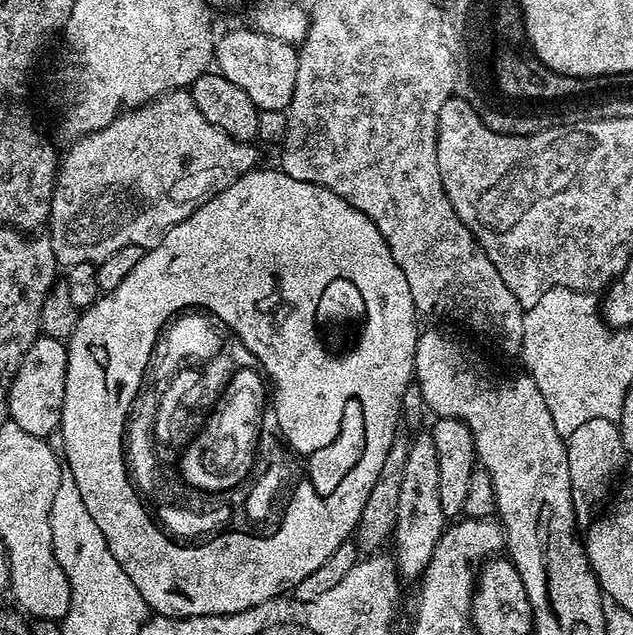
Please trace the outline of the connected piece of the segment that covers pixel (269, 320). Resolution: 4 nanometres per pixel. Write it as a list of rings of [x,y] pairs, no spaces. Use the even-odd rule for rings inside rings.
[[[257,169],[238,177],[238,181],[234,181],[234,185],[230,185],[226,189],[222,189],[222,193],[210,197],[193,215],[186,217],[186,221],[182,221],[164,232],[160,244],[145,250],[142,261],[138,261],[138,265],[134,265],[134,269],[130,269],[126,281],[122,281],[122,285],[118,285],[118,289],[101,294],[94,305],[81,310],[78,325],[71,337],[66,340],[68,349],[66,397],[62,405],[62,421],[58,432],[58,439],[64,442],[62,459],[66,464],[66,470],[74,477],[74,485],[78,485],[78,493],[82,493],[82,502],[86,504],[86,510],[90,513],[90,517],[94,517],[94,525],[98,525],[98,529],[102,529],[102,537],[106,537],[106,545],[110,545],[110,553],[114,553],[114,561],[118,561],[118,565],[122,565],[126,577],[130,577],[130,581],[134,581],[134,589],[138,589],[138,593],[142,593],[142,597],[155,614],[171,615],[178,619],[186,619],[189,615],[233,615],[234,613],[242,613],[254,605],[262,605],[271,599],[287,596],[304,577],[318,569],[355,532],[356,524],[360,522],[362,517],[362,509],[366,505],[366,499],[370,497],[370,489],[374,489],[374,481],[378,481],[378,477],[382,473],[386,453],[390,449],[392,440],[398,435],[396,422],[399,424],[402,419],[400,402],[409,383],[413,382],[416,369],[416,341],[418,338],[416,319],[418,320],[418,312],[414,305],[414,297],[410,297],[410,285],[406,281],[406,273],[402,273],[402,269],[398,269],[398,261],[394,261],[382,233],[378,233],[378,229],[374,225],[374,221],[370,221],[370,217],[366,217],[366,213],[354,209],[354,205],[342,201],[342,197],[338,197],[338,193],[334,193],[322,185],[314,185],[306,181],[294,181],[294,177],[290,177],[279,169],[273,169],[273,171]],[[152,323],[160,323],[160,429],[156,429],[156,427],[152,427],[152,429],[124,429],[126,411],[130,407],[132,393],[136,391],[140,371],[144,368],[144,347],[152,347]],[[215,323],[220,326],[220,336],[216,339],[220,348],[217,349],[216,356],[212,359],[212,351],[208,348],[208,327],[214,326]],[[235,343],[237,343],[236,351],[231,351],[228,347],[234,346]],[[184,358],[192,359],[193,365],[196,366],[193,371],[187,371],[186,368],[180,367],[184,363]],[[239,367],[248,371],[244,375],[245,385],[253,387],[253,391],[248,391],[245,395],[240,395]],[[268,382],[272,382],[272,395],[267,391]]]

